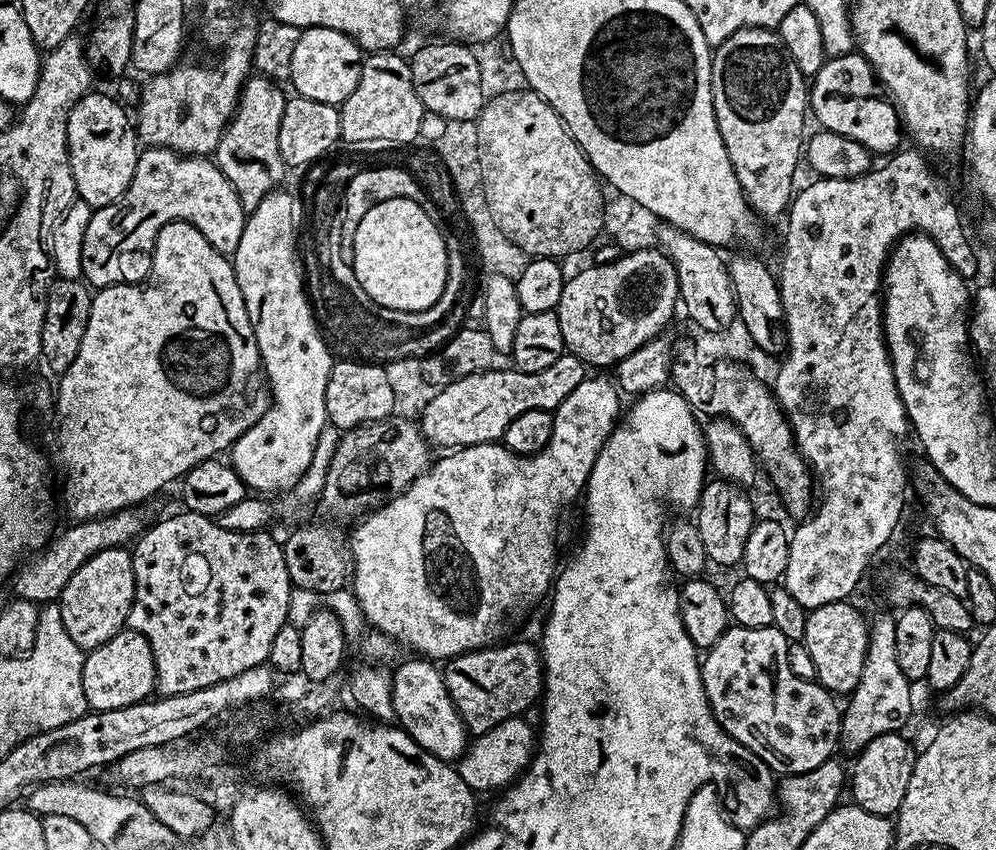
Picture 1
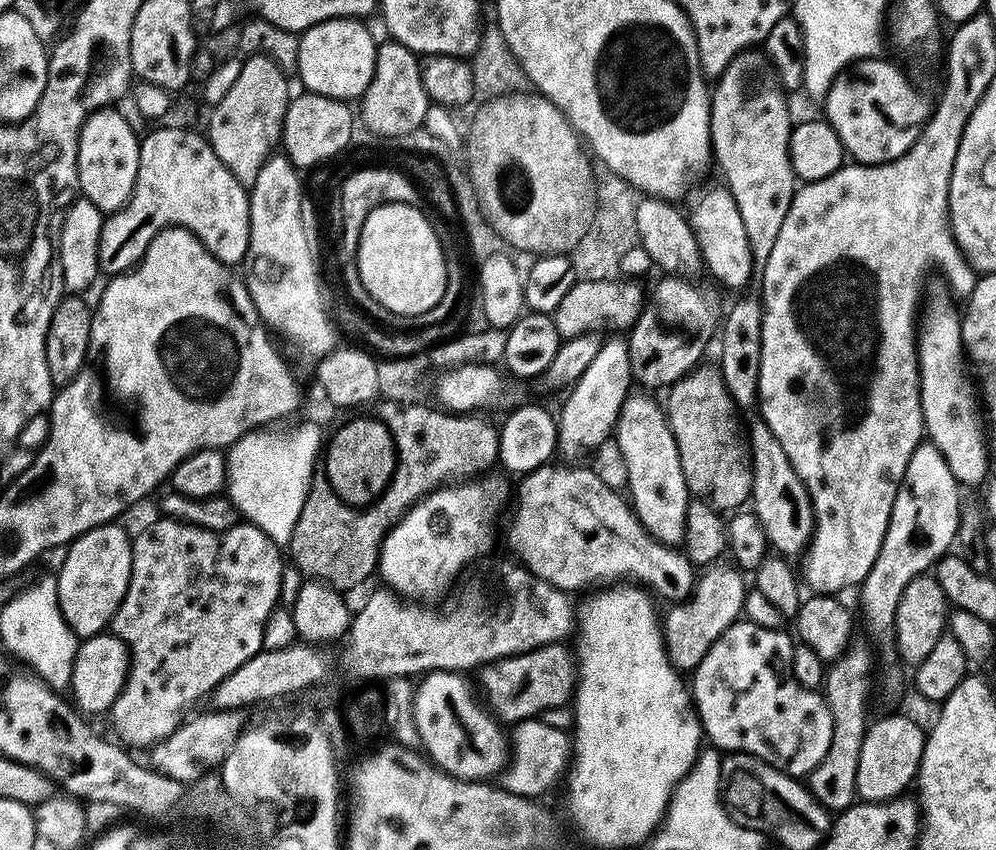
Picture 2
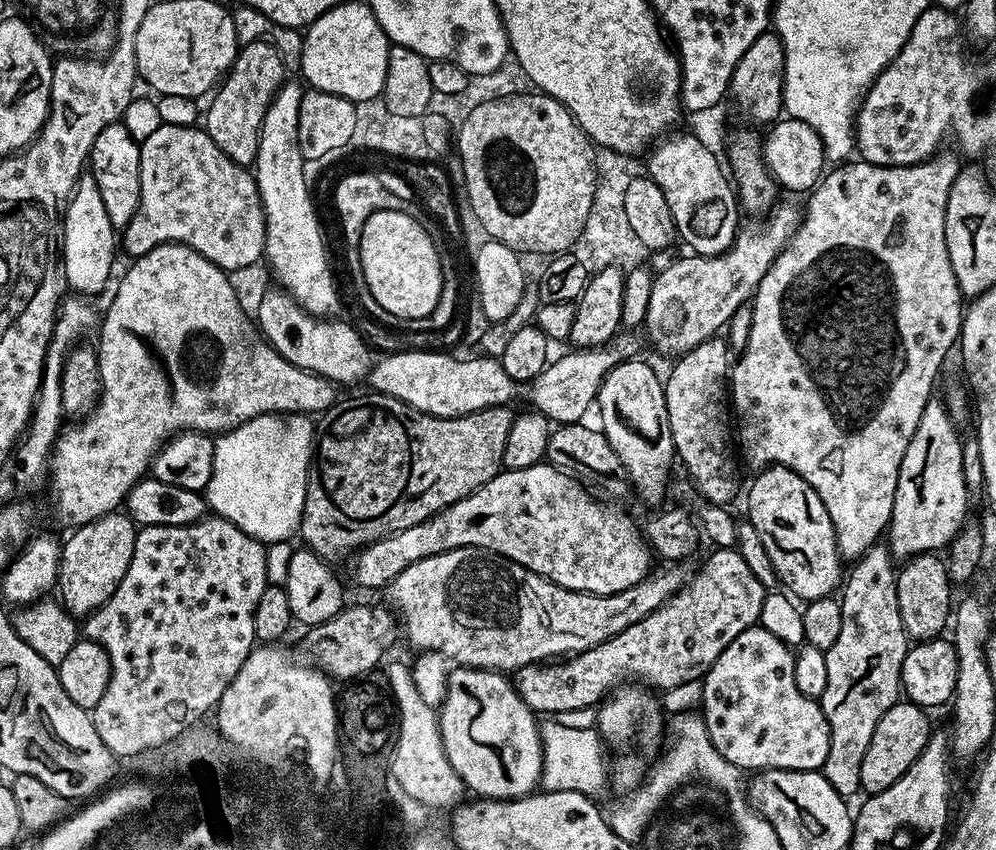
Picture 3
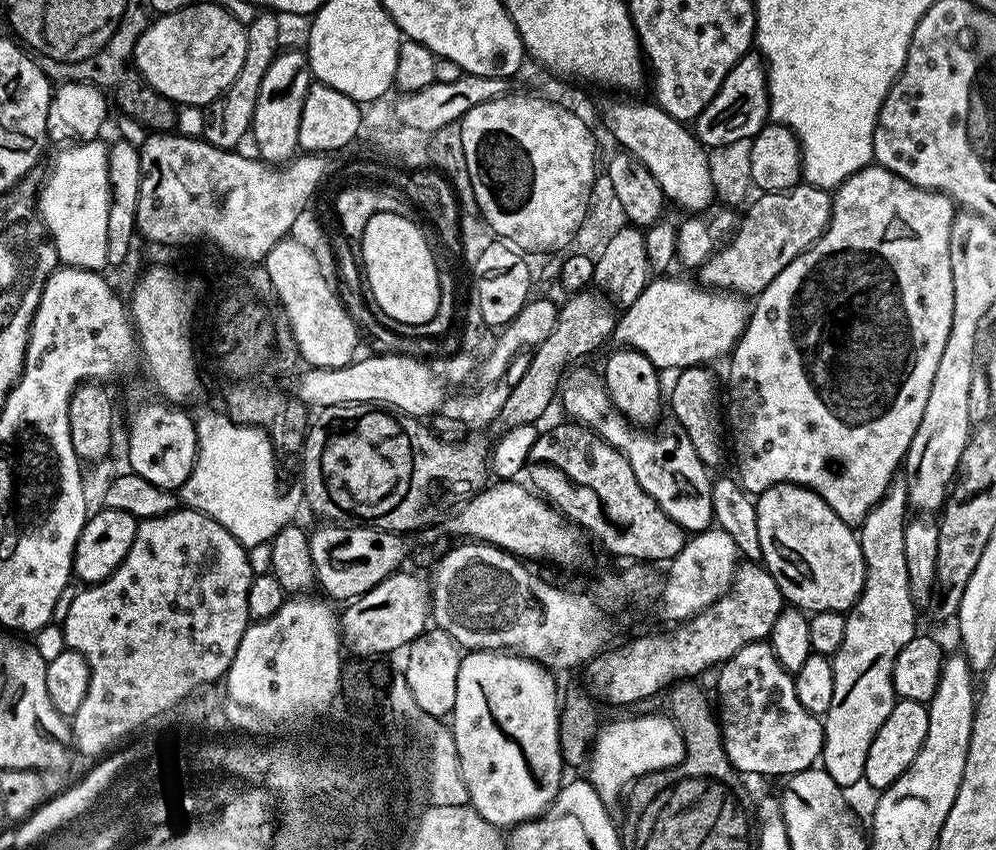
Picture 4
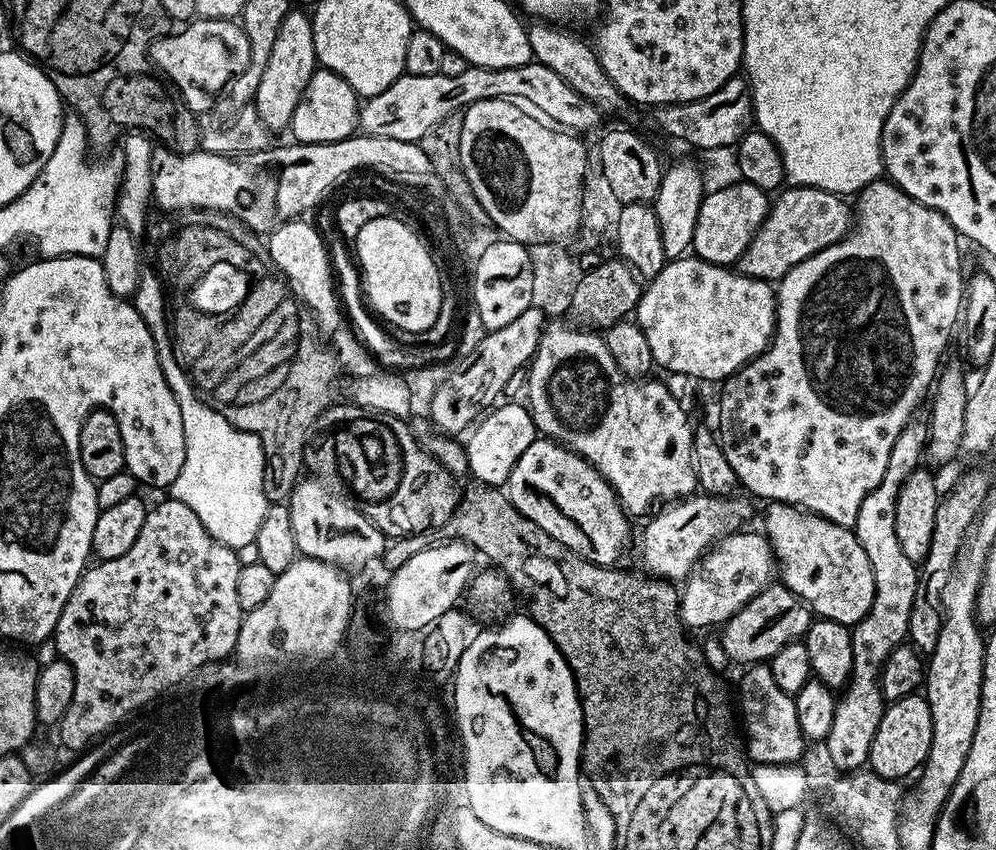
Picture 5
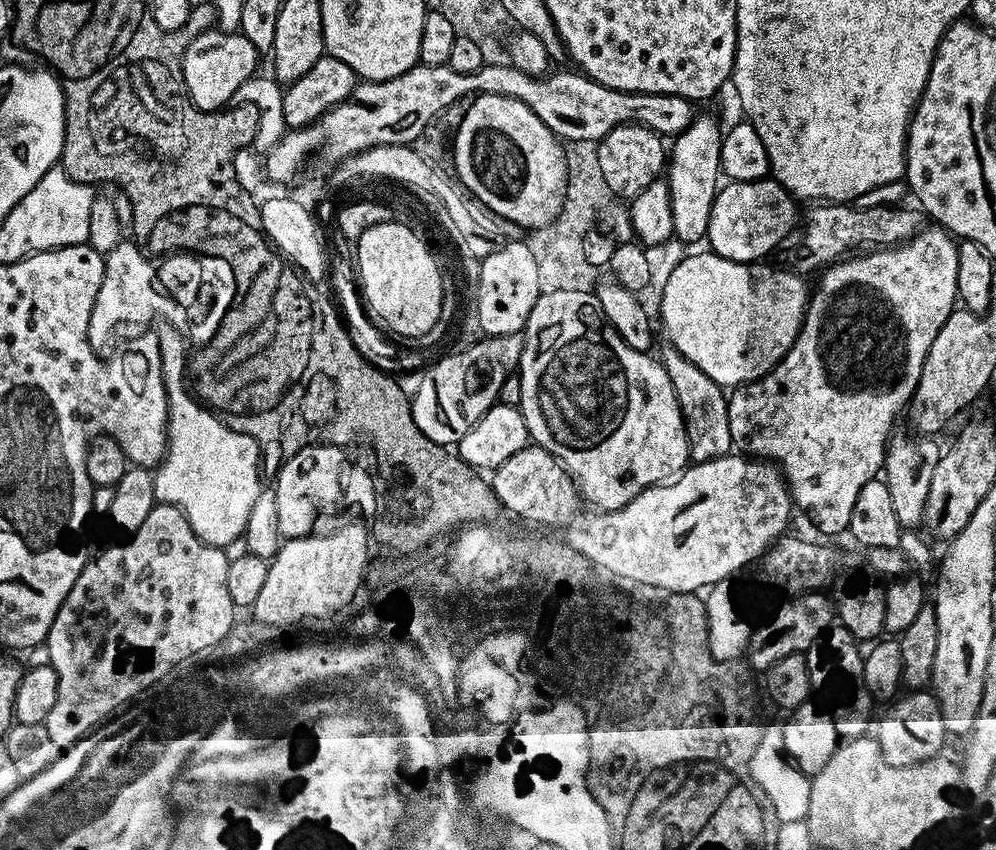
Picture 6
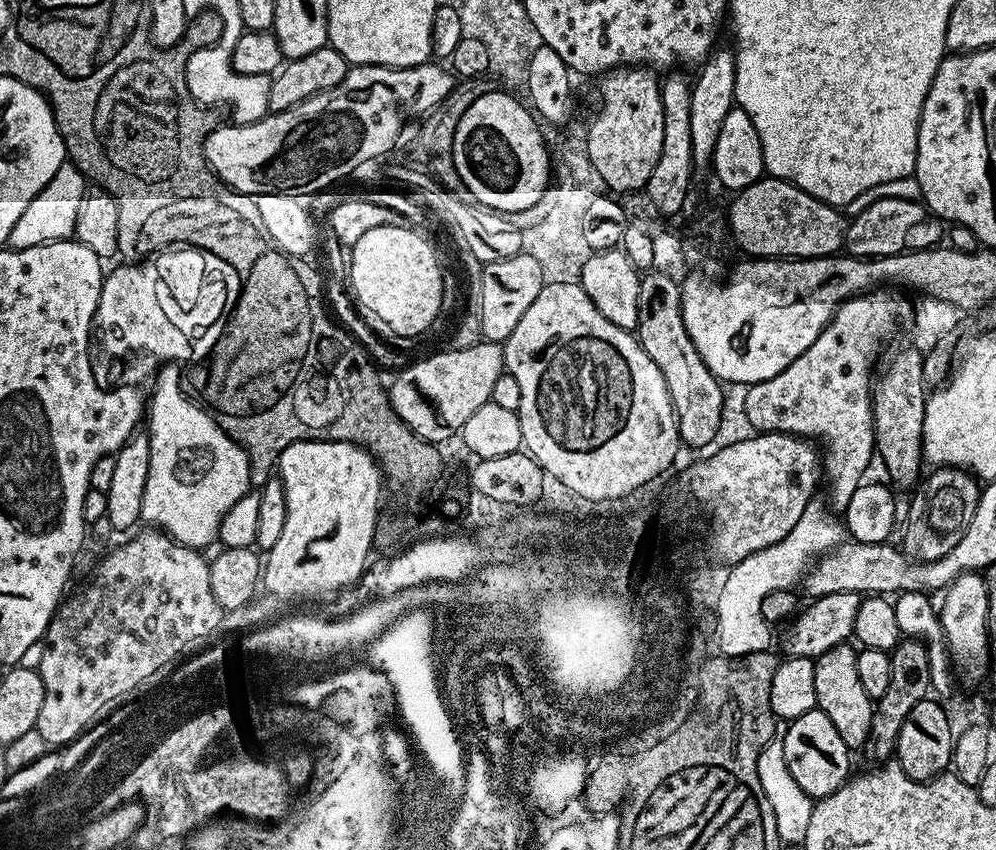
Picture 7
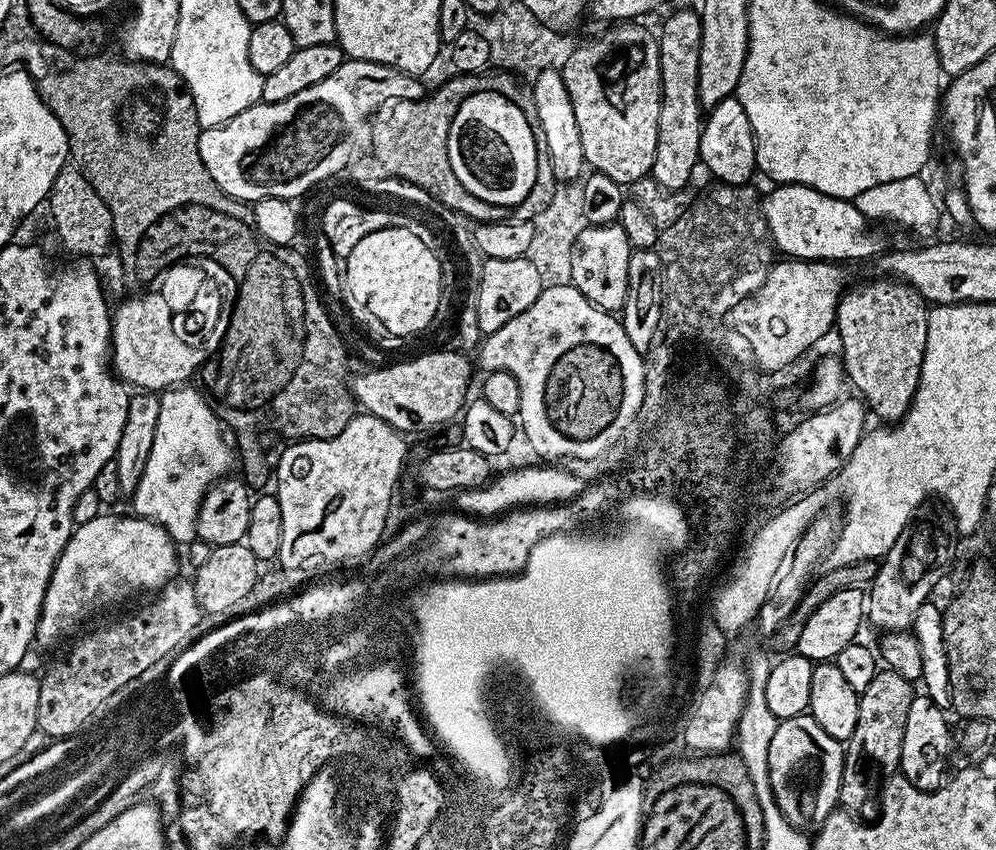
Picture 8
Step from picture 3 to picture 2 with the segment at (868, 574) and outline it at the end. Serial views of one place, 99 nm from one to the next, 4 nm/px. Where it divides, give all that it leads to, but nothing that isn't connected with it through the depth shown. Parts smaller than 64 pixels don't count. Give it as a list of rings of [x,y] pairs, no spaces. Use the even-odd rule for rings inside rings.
[[[853,643],[826,672],[826,699],[832,712],[832,745],[826,758],[822,758],[820,765],[808,773],[806,783],[819,804],[823,804],[832,814],[843,812],[858,800],[858,754],[862,754],[864,732],[870,723],[868,699],[872,696],[873,649],[865,644]]]

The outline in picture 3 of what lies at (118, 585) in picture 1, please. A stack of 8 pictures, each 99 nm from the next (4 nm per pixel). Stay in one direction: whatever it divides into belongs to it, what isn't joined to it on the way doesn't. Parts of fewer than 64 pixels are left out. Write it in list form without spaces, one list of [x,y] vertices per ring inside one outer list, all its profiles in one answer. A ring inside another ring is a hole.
[[[117,510],[89,524],[79,525],[76,532],[60,549],[60,575],[58,577],[59,603],[73,618],[86,618],[108,601],[118,590],[118,582],[130,566],[138,525],[131,516]]]

